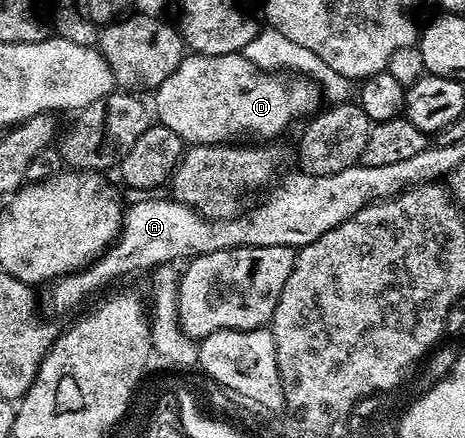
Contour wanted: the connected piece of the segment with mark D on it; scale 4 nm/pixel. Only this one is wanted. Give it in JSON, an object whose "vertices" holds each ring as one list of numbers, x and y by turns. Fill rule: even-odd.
{"vertices":[[244,54,186,55,178,68,156,88,156,96,156,119,190,145,223,144,244,137,241,136,244,132,249,135,246,137,269,142,288,124,312,117,323,104,321,86,309,76,265,72,247,62]]}

